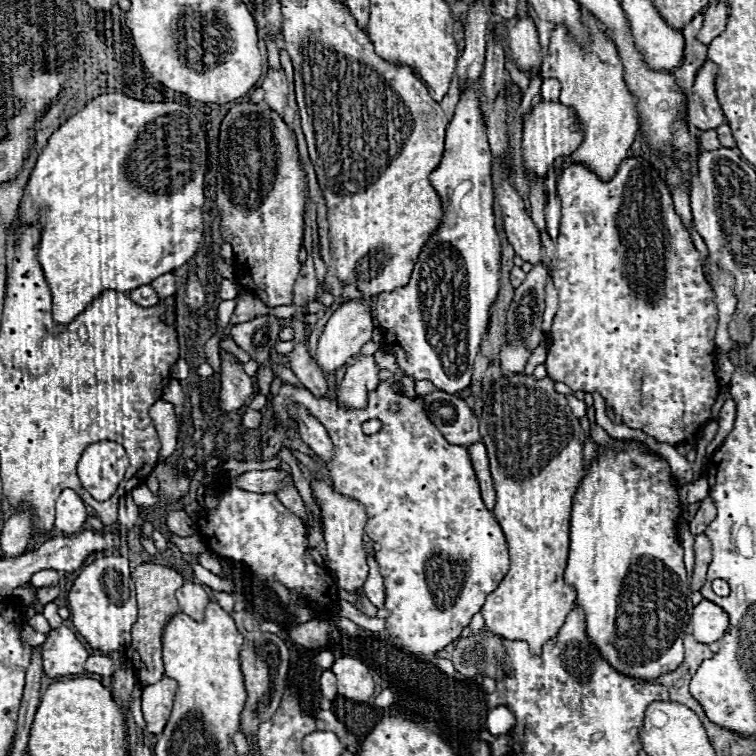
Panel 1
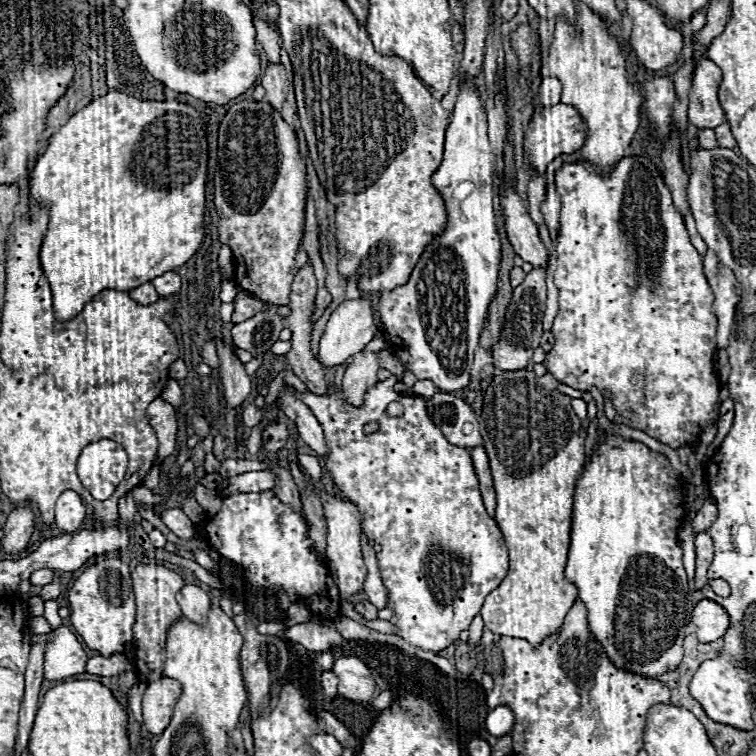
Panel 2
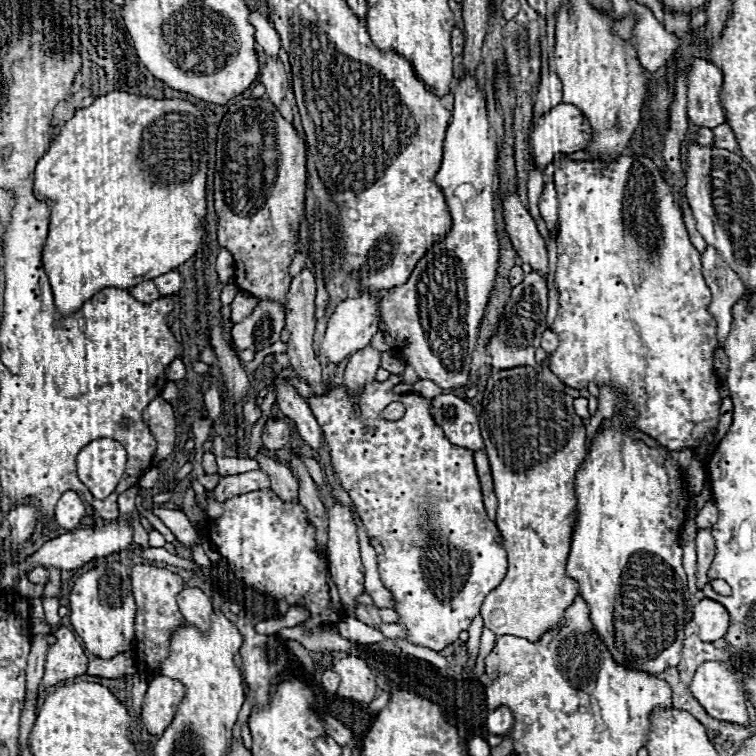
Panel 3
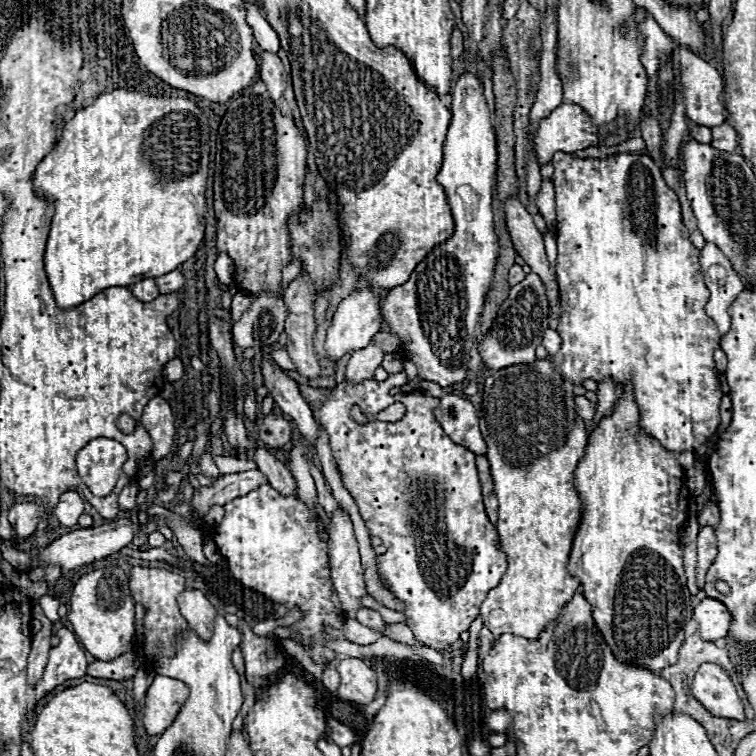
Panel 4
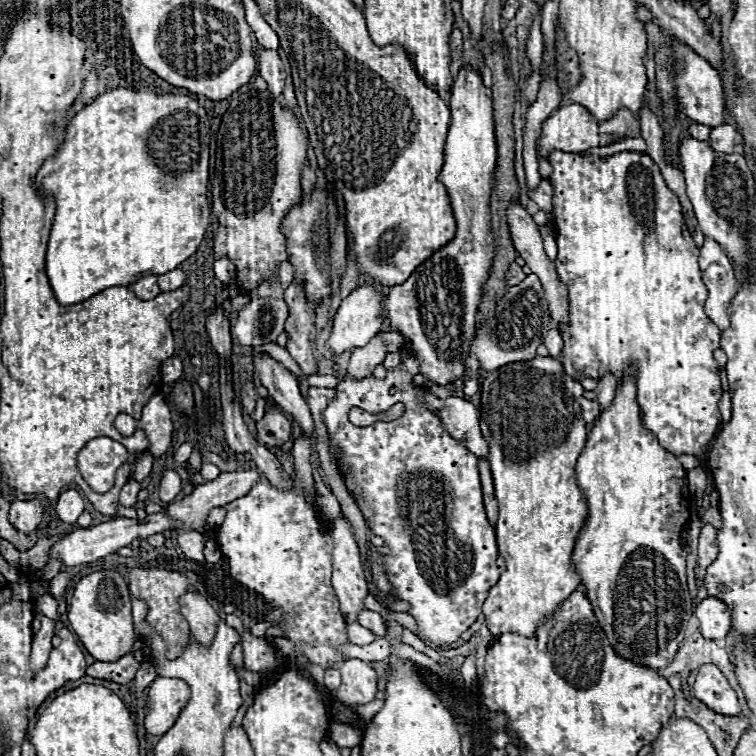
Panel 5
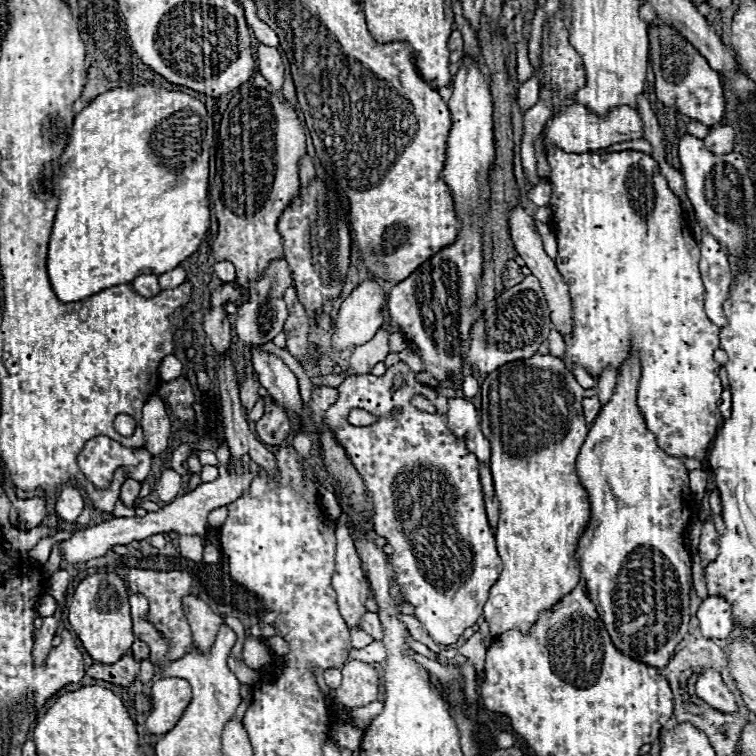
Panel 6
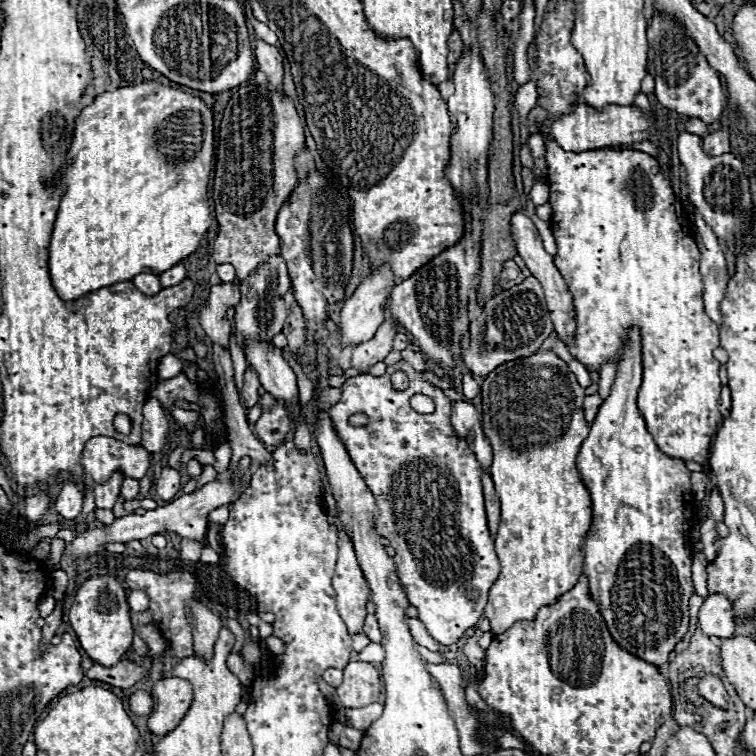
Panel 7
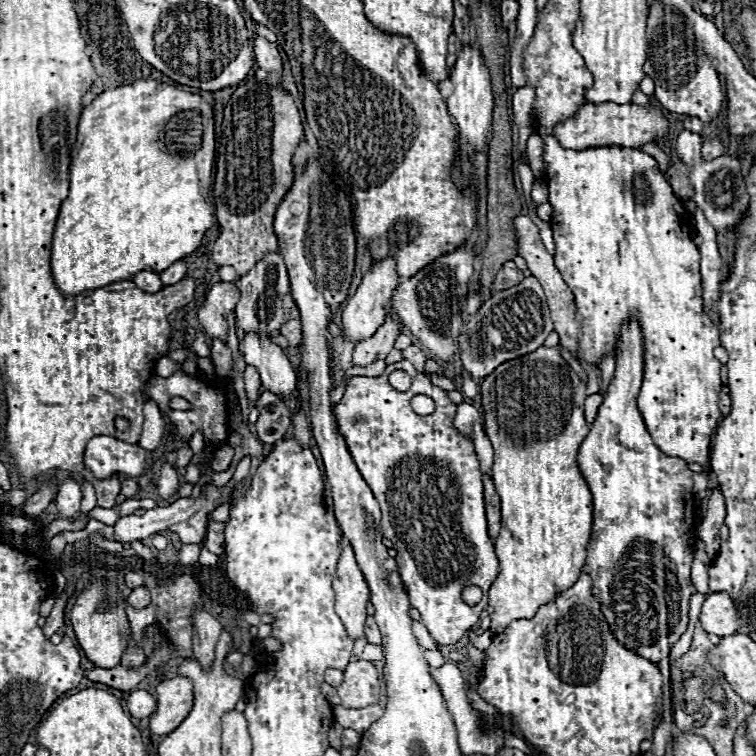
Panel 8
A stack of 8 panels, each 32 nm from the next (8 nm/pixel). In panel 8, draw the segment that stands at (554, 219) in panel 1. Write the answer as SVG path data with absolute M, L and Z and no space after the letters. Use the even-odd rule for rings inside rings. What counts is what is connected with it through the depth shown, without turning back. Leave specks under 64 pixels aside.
M540 180L534 182L534 188L532 188L532 200L534 200L536 204L544 204L544 202L548 200L548 186L546 186L544 182L540 182Z

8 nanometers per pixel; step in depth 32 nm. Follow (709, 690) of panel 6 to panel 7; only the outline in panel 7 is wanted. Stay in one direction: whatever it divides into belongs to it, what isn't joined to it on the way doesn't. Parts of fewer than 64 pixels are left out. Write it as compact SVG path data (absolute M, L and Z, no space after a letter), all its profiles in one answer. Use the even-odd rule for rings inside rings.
M706 674L700 678L698 682L698 692L700 696L704 696L710 704L716 704L722 710L730 710L732 708L732 698L726 692L724 684L720 678L716 678L716 674Z

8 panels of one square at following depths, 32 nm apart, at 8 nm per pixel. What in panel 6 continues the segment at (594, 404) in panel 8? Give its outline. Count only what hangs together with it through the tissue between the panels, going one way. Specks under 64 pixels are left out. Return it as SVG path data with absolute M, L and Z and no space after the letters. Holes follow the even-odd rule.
M596 396L596 398L584 398L584 400L582 400L582 408L584 408L584 418L586 418L586 422L594 422L594 418L596 418L598 412L600 412L598 396Z

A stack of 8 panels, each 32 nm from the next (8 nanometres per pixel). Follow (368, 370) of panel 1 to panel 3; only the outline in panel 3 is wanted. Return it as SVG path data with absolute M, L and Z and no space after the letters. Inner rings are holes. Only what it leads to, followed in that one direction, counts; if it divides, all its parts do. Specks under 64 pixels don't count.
M364 348L352 354L344 374L344 386L350 392L350 396L356 398L362 392L364 384L374 382L378 368L380 368L380 350Z

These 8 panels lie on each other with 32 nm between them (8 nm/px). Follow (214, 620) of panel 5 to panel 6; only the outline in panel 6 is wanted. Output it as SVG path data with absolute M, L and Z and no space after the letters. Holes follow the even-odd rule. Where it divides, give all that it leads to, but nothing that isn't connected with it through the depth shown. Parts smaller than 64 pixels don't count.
M184 596L184 614L192 626L192 636L196 648L208 652L216 640L216 632L222 624L222 618L198 596Z

